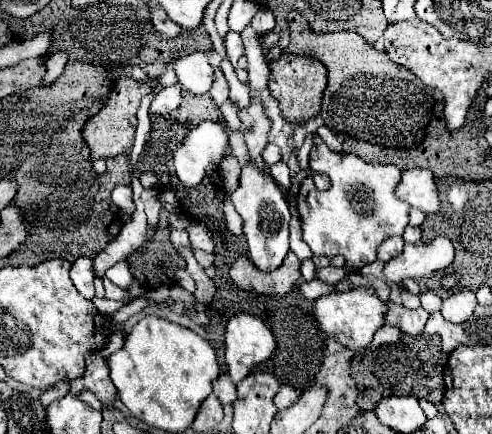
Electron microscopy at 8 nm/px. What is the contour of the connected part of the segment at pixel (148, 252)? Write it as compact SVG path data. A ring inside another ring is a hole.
M157 230L151 242L127 256L127 262L133 278L145 290L153 290L163 284L175 284L175 272L179 268L185 268L185 260L175 252L173 244L169 242L169 230ZM167 268L169 280L165 282L161 276Z

